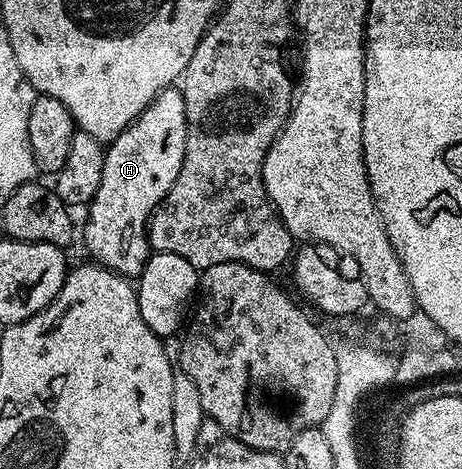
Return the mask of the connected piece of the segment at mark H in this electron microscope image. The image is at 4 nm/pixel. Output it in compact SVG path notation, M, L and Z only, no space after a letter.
M172 86L159 92L150 106L116 140L106 145L101 186L97 186L97 194L86 209L87 225L81 228L94 263L119 276L141 276L149 257L147 226L155 209L177 182L177 174L181 174L186 141L185 98L178 87Z

